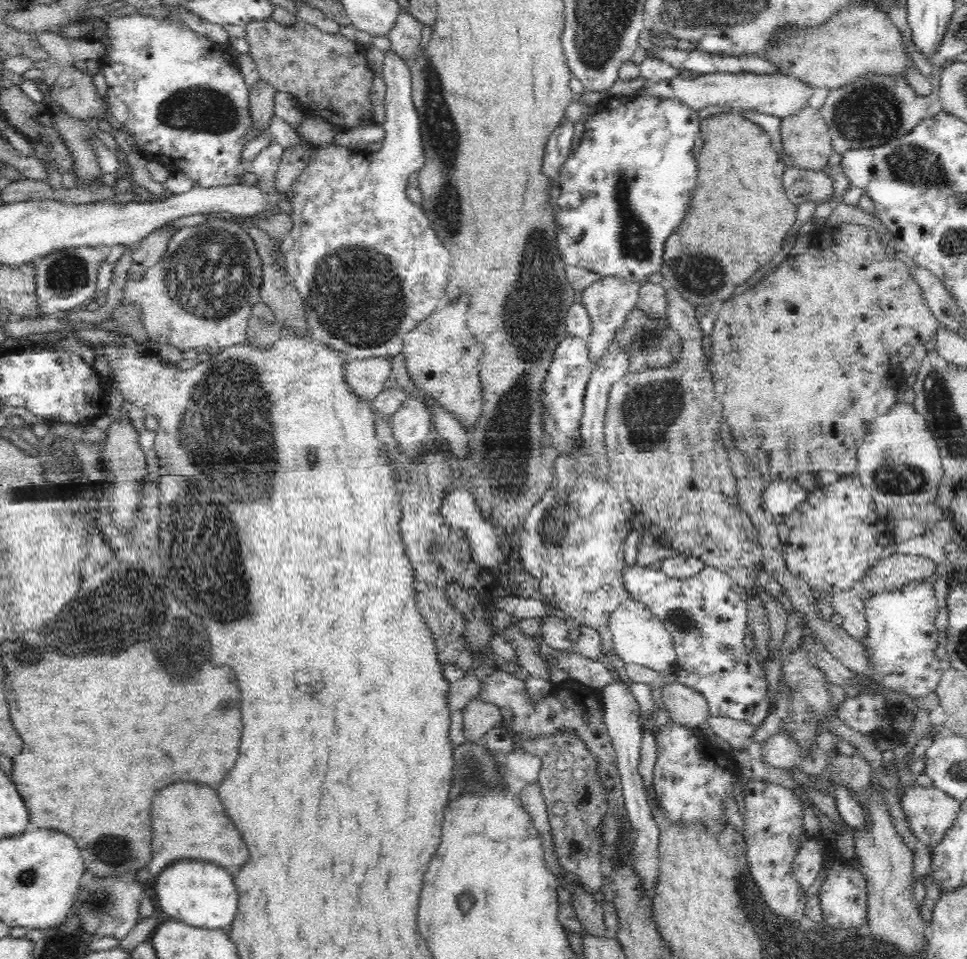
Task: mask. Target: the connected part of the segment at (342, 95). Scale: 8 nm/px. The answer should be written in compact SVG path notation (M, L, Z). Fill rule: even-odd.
M268 19L244 27L259 81L274 87L278 93L292 95L305 116L323 118L335 131L372 122L371 90L375 76L367 68L366 49L362 45L348 40L340 32L328 34L301 20L292 26L282 26Z

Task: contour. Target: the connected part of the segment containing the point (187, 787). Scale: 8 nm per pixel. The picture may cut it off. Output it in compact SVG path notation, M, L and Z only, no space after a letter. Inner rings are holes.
M178 782L160 790L152 802L152 830L154 858L152 864L148 864L148 878L156 878L170 862L178 858L205 861L219 867L240 866L248 858L240 832L224 814L216 792L208 786Z

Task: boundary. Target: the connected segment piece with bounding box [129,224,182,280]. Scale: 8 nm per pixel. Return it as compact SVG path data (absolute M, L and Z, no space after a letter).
M165 224L154 229L146 238L136 244L131 255L131 267L129 274L140 280L150 267L158 264L165 255L171 238L182 227Z

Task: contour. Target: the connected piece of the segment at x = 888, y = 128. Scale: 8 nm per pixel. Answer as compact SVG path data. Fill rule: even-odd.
M864 76L853 84L832 89L821 108L829 126L833 152L850 149L874 149L891 143L913 131L922 121L936 118L943 111L938 88L928 98L916 95L905 78Z

